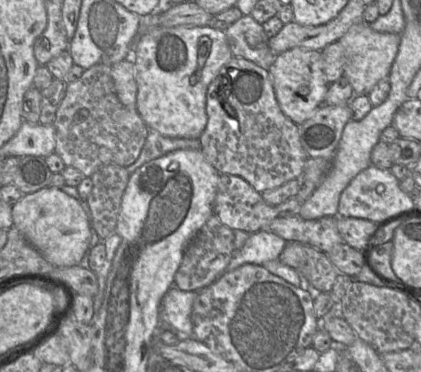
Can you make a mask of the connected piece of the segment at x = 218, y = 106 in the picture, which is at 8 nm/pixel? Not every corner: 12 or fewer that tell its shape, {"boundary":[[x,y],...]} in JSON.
{"boundary":[[235,57],[206,94],[199,140],[256,191],[300,177],[299,127],[268,69]]}

